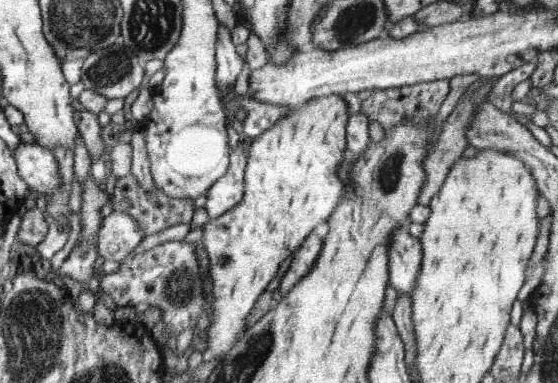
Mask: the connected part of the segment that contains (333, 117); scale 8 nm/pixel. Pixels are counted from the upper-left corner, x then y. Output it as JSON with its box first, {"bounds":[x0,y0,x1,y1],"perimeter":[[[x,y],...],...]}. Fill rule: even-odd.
{"bounds":[201,94,350,362],"perimeter":[[[330,94],[327,96],[322,96],[319,98],[314,98],[312,101],[306,102],[302,107],[295,107],[289,111],[289,116],[285,116],[283,120],[279,120],[273,128],[267,129],[265,134],[257,136],[253,140],[246,141],[247,150],[247,162],[245,170],[245,190],[241,202],[226,212],[223,216],[219,218],[209,219],[204,224],[204,235],[201,240],[204,244],[204,248],[209,256],[210,261],[210,276],[213,279],[213,295],[211,296],[211,307],[213,308],[213,313],[209,314],[211,317],[210,325],[205,330],[207,333],[207,349],[202,353],[203,360],[209,362],[213,360],[215,356],[223,358],[231,347],[235,346],[237,342],[241,341],[244,332],[247,330],[246,318],[250,314],[250,310],[253,308],[257,299],[263,294],[263,291],[268,287],[269,282],[275,278],[277,274],[277,269],[279,264],[283,262],[288,256],[291,256],[305,240],[307,240],[307,235],[317,228],[318,224],[326,222],[332,210],[338,205],[340,198],[342,197],[343,184],[337,176],[337,171],[339,171],[339,166],[343,162],[343,155],[345,155],[346,149],[346,127],[348,119],[350,118],[347,114],[347,101],[344,99],[343,95]]]}

